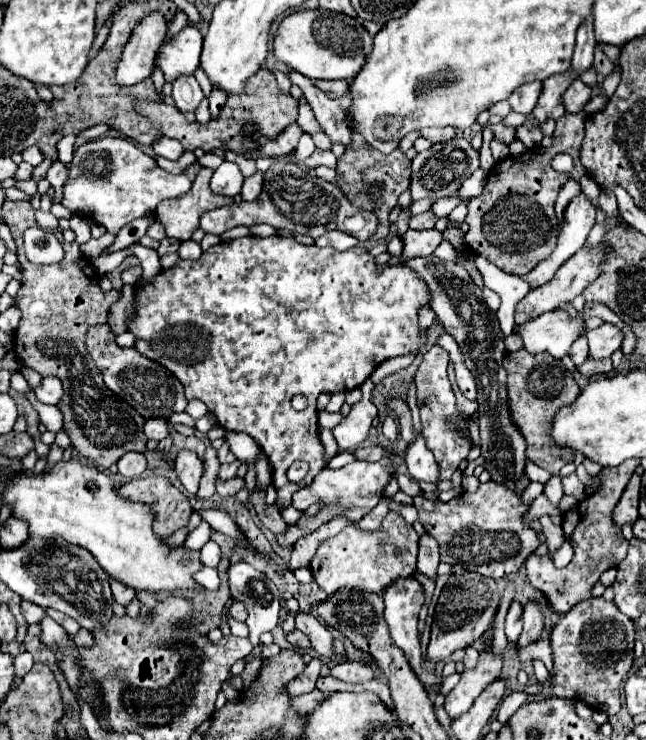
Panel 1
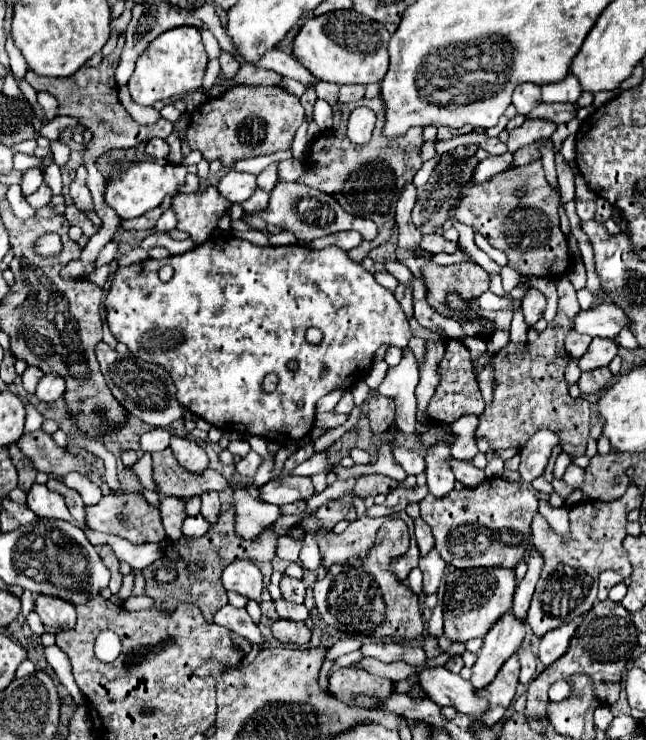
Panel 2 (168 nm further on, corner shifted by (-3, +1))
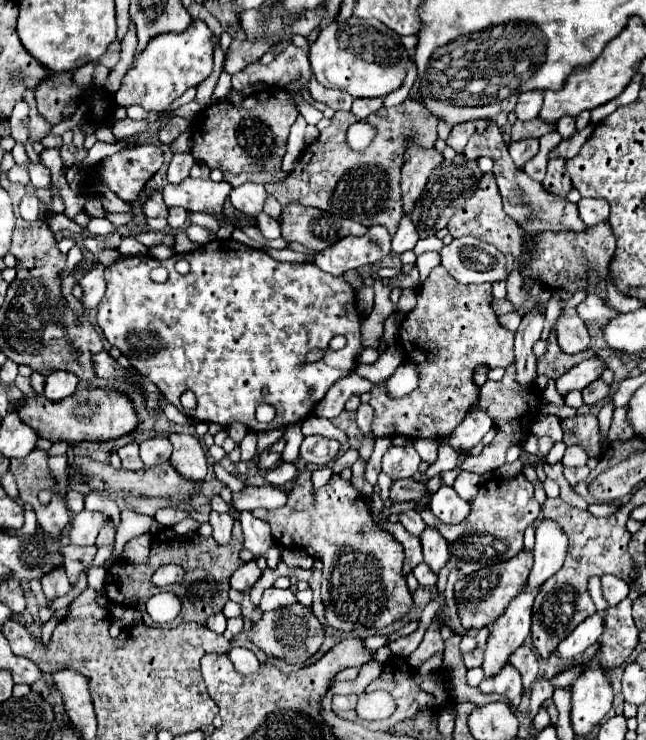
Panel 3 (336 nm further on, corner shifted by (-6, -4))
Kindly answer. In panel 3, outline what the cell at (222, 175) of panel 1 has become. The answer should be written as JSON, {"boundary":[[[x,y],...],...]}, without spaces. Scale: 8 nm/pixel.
{"boundary":[[[244,183],[230,191],[232,207],[238,213],[248,215],[248,217],[256,217],[262,211],[266,197],[268,195],[266,195],[264,185],[258,185],[258,183]]]}

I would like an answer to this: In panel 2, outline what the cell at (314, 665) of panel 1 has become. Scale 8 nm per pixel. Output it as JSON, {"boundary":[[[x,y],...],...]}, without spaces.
{"boundary":[[[359,650],[353,651],[349,654],[345,654],[335,660],[335,668],[350,666],[354,662],[361,660],[363,657],[363,654]]]}

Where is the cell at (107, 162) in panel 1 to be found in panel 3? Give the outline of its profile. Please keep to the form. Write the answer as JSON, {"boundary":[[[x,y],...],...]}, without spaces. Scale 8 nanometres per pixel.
{"boundary":[[[154,191],[148,197],[148,203],[144,205],[144,215],[146,217],[168,217],[168,207],[166,207],[160,191]]]}

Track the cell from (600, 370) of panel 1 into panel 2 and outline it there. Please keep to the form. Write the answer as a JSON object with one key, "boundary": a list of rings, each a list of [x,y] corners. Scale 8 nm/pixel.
{"boundary":[[[597,368],[597,370],[587,370],[587,372],[581,372],[581,378],[579,378],[579,388],[581,388],[581,394],[593,394],[597,390],[601,390],[603,386],[607,386],[607,382],[613,378],[611,370],[609,368]]]}

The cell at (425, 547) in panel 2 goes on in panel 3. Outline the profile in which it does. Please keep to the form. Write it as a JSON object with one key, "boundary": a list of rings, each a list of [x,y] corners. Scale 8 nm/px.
{"boundary":[[[414,509],[400,513],[400,515],[398,515],[398,521],[400,521],[400,523],[404,525],[404,529],[406,529],[408,533],[412,533],[412,535],[420,535],[420,531],[424,531],[424,527],[426,527],[426,523],[424,523],[422,517],[420,517],[420,513],[414,511]]]}

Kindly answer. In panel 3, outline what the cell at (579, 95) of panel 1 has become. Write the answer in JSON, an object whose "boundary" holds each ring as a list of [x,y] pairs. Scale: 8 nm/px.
{"boundary":[[[532,119],[532,121],[516,121],[512,125],[512,141],[524,141],[524,139],[540,139],[542,135],[554,131],[556,127],[548,127],[542,123],[542,119]]]}

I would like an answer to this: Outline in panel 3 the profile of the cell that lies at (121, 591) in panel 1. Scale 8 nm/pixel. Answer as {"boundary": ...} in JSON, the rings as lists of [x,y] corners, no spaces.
{"boundary":[[[104,515],[108,521],[106,521],[106,525],[102,527],[102,531],[100,531],[100,535],[98,535],[98,539],[96,539],[96,547],[100,547],[100,545],[110,545],[112,541],[114,541],[114,523],[112,523],[112,517],[110,515]]]}

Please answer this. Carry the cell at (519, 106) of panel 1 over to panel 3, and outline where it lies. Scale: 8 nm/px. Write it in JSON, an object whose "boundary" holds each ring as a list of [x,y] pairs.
{"boundary":[[[528,91],[528,93],[520,95],[514,111],[516,111],[520,121],[530,121],[530,119],[538,117],[540,107],[542,107],[542,93],[540,91]]]}

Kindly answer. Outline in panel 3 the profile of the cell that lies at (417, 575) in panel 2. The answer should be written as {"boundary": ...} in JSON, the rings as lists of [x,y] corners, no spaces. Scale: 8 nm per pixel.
{"boundary":[[[426,563],[416,565],[416,567],[414,567],[414,575],[416,575],[416,579],[418,579],[418,583],[420,583],[422,587],[432,587],[432,585],[436,585],[436,575],[434,575],[434,571],[432,571]]]}

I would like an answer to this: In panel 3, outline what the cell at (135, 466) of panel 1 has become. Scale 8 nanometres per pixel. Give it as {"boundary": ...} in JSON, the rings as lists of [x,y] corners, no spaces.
{"boundary":[[[128,443],[128,445],[122,445],[118,449],[118,455],[122,459],[122,469],[126,471],[134,471],[134,469],[142,469],[144,463],[138,455],[138,443]]]}

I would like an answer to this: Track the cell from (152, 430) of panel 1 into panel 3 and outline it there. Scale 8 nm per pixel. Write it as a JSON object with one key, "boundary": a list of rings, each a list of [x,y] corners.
{"boundary":[[[152,437],[140,443],[140,457],[146,467],[168,461],[172,455],[172,445],[166,437]]]}

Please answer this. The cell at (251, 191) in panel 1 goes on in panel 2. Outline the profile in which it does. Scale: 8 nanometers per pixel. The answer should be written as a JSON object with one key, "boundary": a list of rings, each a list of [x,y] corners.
{"boundary":[[[257,188],[255,194],[249,200],[245,200],[241,206],[245,212],[257,212],[257,210],[263,210],[267,202],[269,202],[269,192],[265,192],[263,188]]]}

